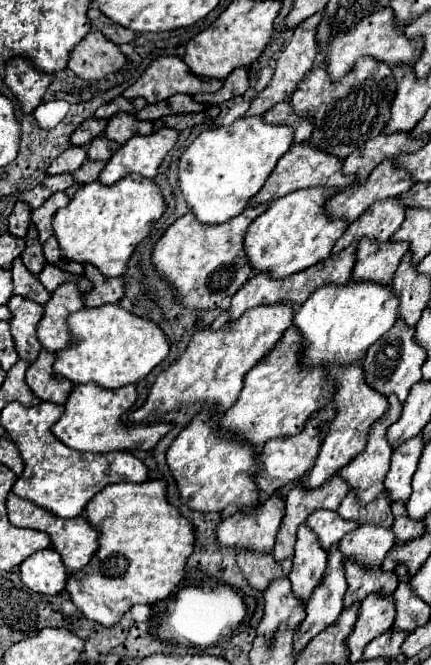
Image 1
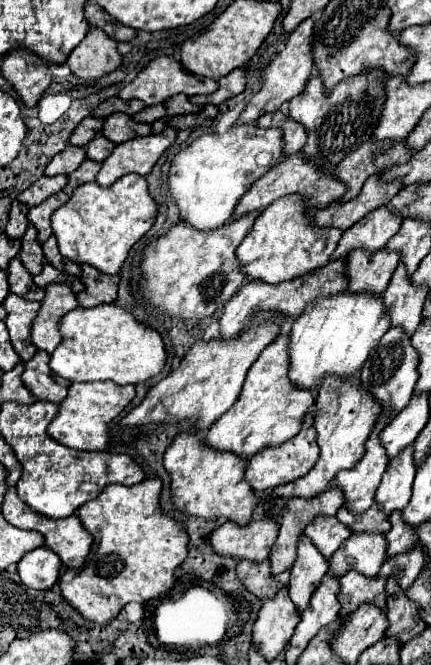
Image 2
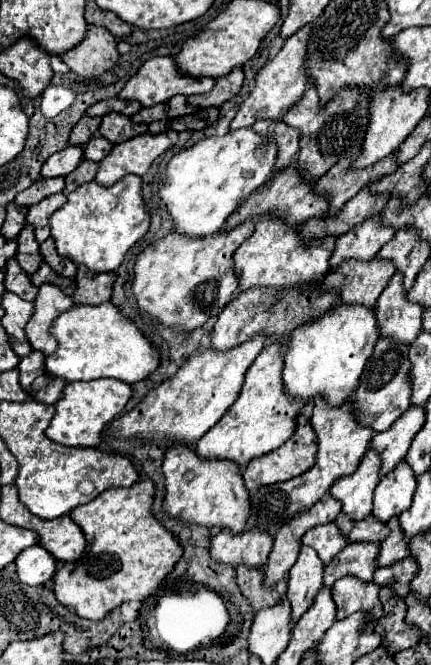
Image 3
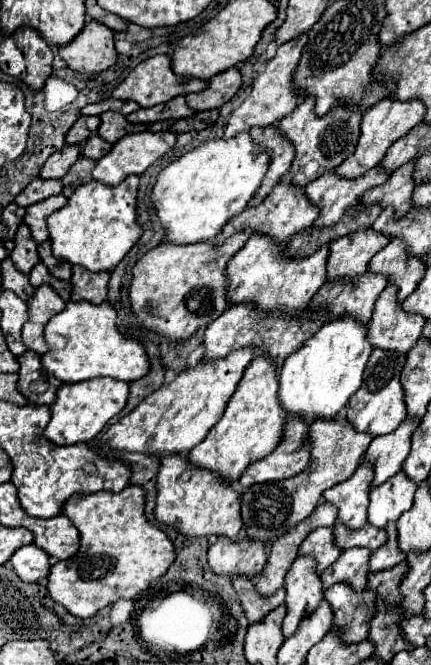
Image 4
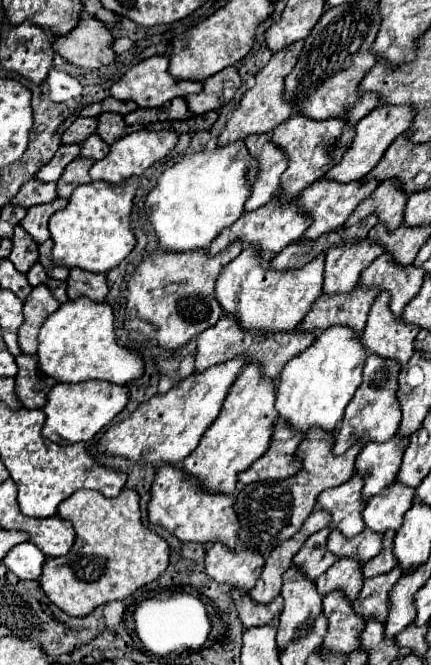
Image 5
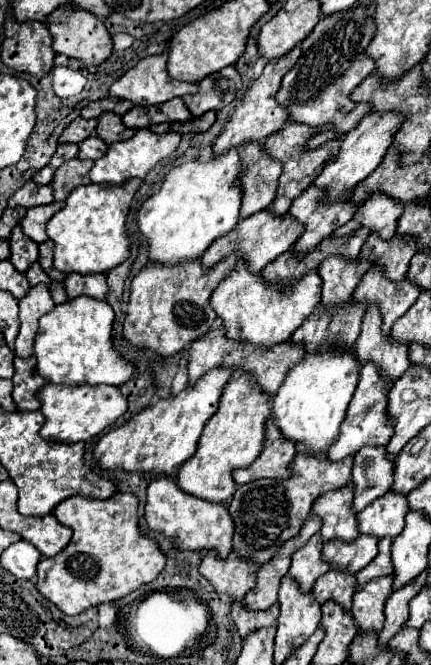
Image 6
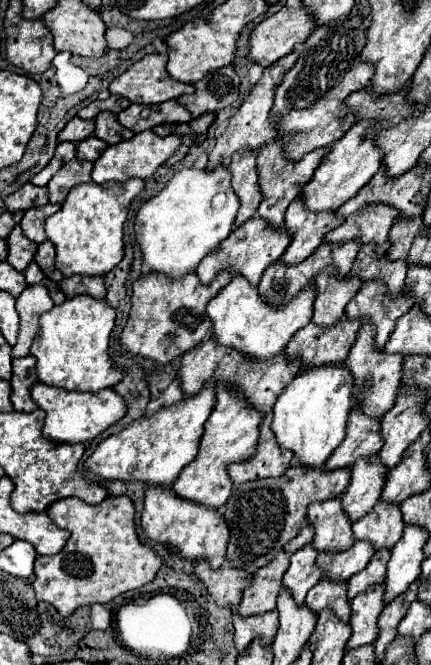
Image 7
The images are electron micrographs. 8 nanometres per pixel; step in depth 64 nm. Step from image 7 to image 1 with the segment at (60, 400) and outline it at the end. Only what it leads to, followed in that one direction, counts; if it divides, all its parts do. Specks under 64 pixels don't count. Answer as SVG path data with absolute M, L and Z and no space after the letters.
M76 384L72 394L66 402L64 416L54 424L54 436L64 442L68 448L80 452L112 452L119 450L152 450L156 444L174 428L168 422L152 424L134 423L133 425L122 422L122 415L128 408L134 406L138 394L136 386L128 384L120 390L106 390L98 388L96 384Z

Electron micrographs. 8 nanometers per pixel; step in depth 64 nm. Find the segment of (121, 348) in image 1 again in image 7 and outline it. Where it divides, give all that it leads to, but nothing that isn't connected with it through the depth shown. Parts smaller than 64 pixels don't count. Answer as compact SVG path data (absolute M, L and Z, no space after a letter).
M76 296L64 304L54 306L50 312L40 316L40 332L32 344L32 356L36 356L38 380L50 386L96 392L112 388L122 380L122 372L112 364L108 354L110 332L114 328L116 312L104 300L90 296Z

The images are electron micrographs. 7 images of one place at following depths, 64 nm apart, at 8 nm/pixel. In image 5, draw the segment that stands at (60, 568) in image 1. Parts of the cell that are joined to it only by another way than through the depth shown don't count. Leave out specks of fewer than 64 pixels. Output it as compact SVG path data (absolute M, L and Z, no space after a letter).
M32 542L18 544L4 558L4 564L22 580L38 580L42 576L44 562L46 562L44 552L38 550Z

